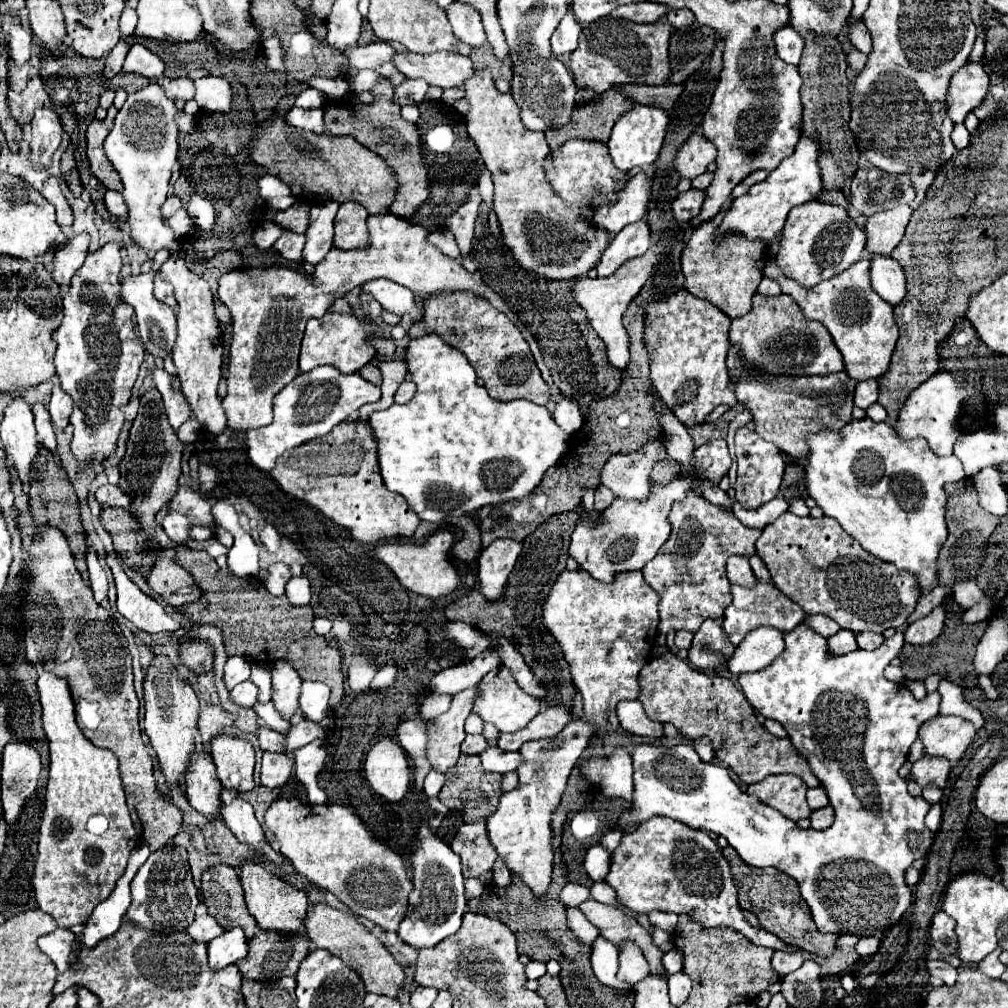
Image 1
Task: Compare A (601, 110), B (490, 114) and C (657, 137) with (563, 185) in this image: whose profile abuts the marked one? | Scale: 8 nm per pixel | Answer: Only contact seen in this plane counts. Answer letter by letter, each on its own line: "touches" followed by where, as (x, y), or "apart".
A: touches (582, 139)
B: touches (553, 187)
C: touches (613, 161)

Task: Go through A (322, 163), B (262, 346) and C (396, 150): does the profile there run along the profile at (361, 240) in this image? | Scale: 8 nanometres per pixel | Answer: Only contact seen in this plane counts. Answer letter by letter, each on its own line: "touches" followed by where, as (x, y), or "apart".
A: touches (356, 202)
B: touches (357, 248)
C: apart

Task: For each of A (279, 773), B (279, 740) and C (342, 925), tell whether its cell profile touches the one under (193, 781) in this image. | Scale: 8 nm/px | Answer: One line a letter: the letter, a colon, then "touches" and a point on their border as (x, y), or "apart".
A: apart
B: apart
C: apart

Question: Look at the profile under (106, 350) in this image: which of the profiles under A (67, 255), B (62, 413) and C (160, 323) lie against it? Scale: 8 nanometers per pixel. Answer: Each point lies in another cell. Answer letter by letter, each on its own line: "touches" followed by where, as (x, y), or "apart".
A: touches (75, 271)
B: touches (71, 400)
C: touches (133, 316)

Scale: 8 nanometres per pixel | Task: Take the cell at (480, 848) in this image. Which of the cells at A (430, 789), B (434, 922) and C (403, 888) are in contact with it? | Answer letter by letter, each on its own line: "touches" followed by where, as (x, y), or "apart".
A: apart
B: touches (457, 856)
C: apart

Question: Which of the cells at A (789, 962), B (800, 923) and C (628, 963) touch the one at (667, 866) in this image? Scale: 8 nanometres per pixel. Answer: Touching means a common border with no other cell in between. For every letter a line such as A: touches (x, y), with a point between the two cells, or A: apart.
A: touches (786, 951)
B: touches (732, 879)
C: apart

